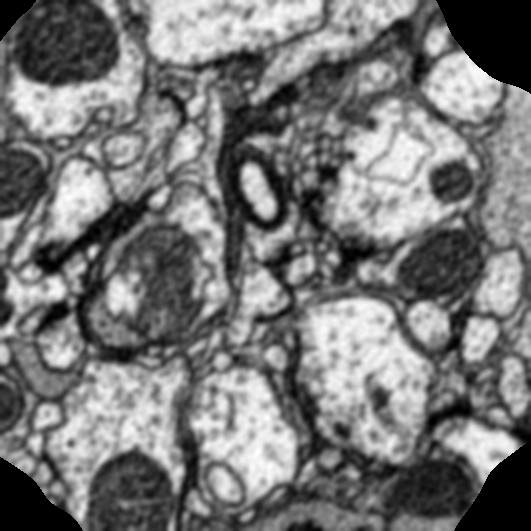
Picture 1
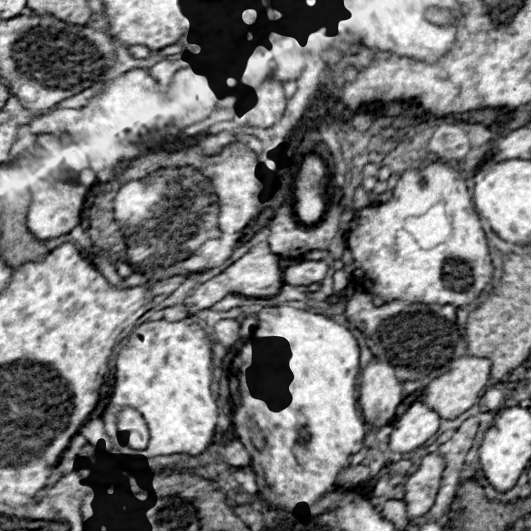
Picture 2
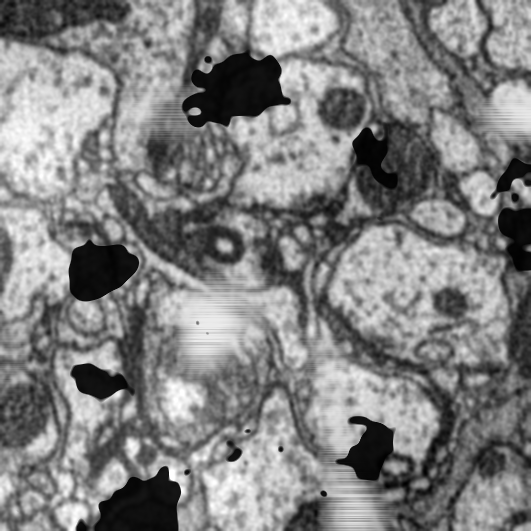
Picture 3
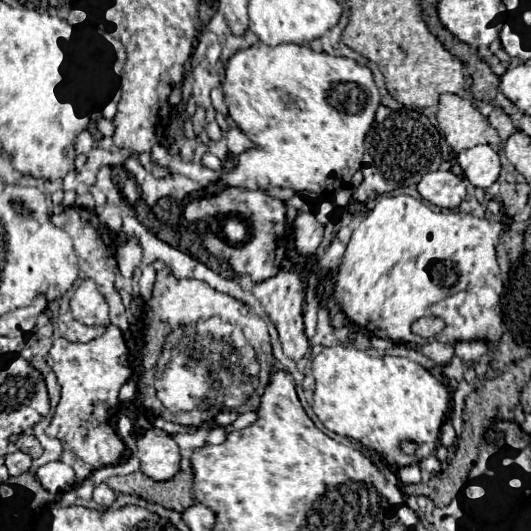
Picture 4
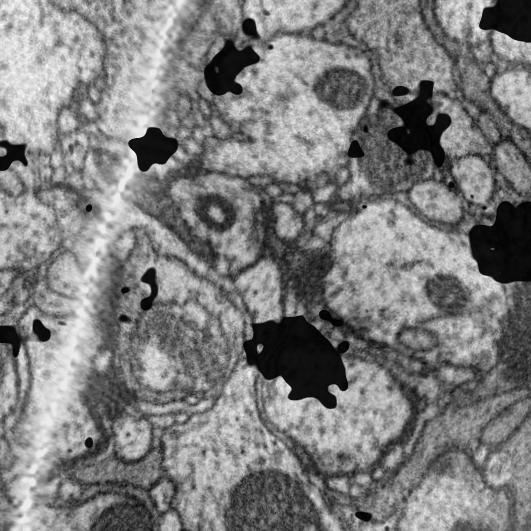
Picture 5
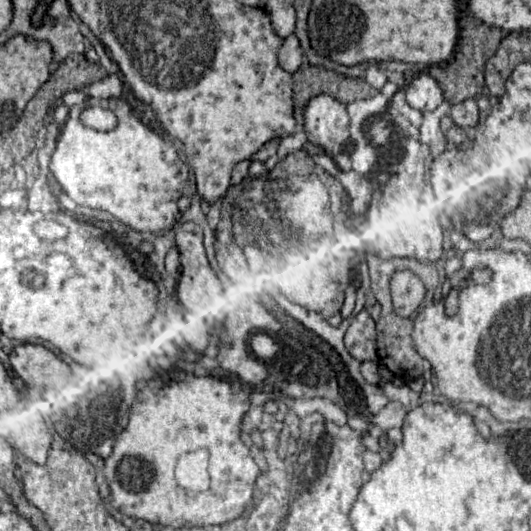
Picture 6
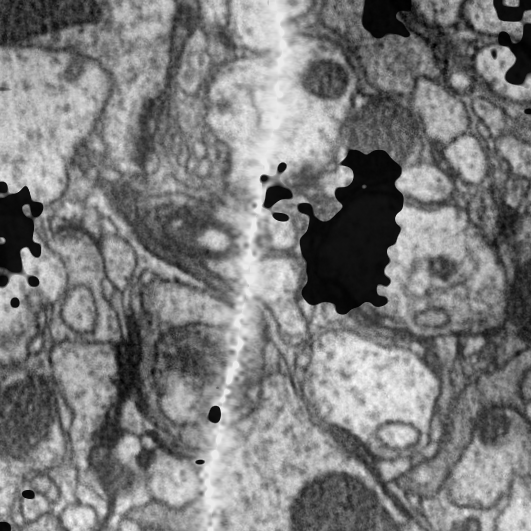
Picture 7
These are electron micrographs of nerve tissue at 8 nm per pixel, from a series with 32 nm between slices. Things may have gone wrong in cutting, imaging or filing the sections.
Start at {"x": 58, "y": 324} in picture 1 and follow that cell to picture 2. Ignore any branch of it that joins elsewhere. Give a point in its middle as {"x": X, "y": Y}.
{"x": 55, "y": 208}

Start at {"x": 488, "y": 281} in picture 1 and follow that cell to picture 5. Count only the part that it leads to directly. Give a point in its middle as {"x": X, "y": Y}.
{"x": 457, "y": 135}

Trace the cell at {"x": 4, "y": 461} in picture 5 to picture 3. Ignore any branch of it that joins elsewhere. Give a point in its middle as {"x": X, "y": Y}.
{"x": 41, "y": 480}

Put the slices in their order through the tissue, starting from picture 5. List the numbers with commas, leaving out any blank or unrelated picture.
5, 4, 3, 6, 7, 2, 1

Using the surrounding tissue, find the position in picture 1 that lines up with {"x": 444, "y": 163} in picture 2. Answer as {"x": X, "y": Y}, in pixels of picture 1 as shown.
{"x": 383, "y": 96}

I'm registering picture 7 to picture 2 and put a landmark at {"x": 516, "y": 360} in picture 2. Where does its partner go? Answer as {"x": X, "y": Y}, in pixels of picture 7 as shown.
{"x": 425, "y": 52}

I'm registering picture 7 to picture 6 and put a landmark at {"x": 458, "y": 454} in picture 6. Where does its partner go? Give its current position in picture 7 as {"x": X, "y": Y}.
{"x": 8, "y": 158}

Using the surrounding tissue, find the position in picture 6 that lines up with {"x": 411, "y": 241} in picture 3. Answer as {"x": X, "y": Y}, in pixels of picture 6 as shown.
{"x": 64, "y": 342}

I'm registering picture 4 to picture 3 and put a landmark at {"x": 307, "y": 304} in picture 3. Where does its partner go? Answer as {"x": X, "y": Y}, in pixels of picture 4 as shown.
{"x": 310, "y": 292}

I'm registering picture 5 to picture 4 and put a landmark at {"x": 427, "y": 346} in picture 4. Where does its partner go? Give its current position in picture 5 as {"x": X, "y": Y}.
{"x": 408, "y": 359}

